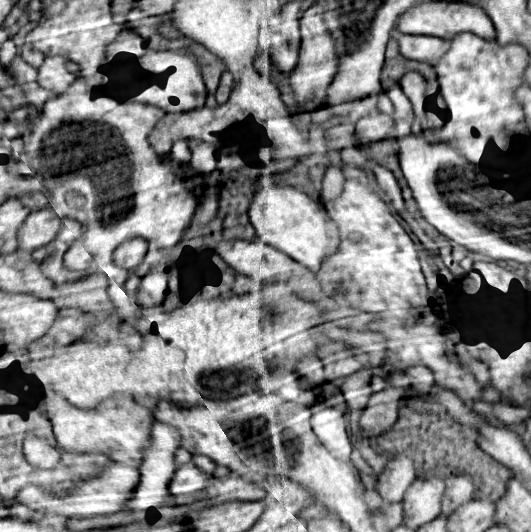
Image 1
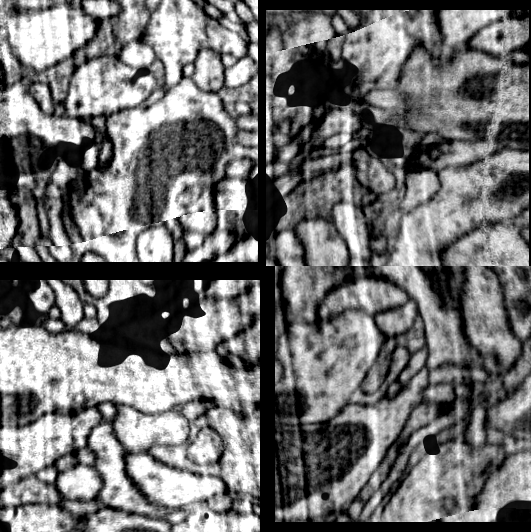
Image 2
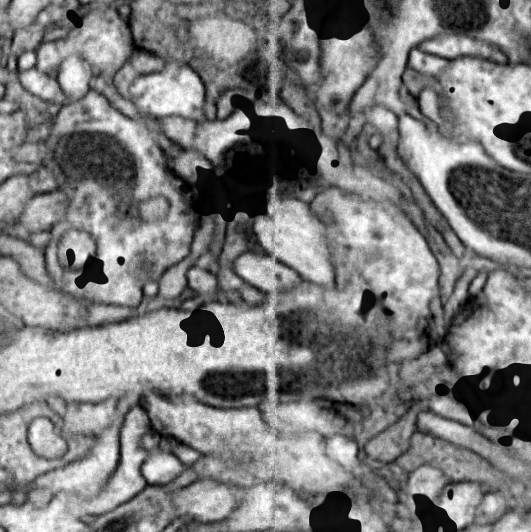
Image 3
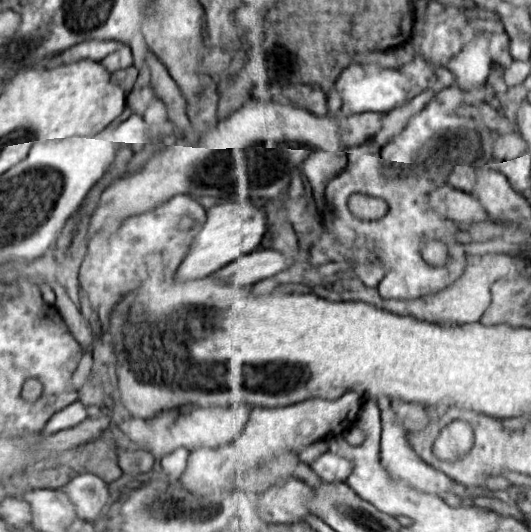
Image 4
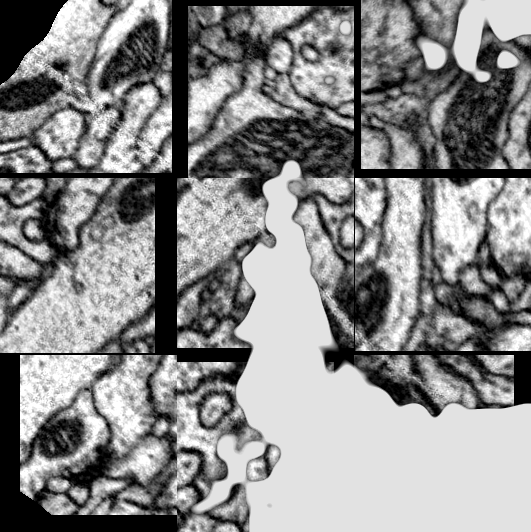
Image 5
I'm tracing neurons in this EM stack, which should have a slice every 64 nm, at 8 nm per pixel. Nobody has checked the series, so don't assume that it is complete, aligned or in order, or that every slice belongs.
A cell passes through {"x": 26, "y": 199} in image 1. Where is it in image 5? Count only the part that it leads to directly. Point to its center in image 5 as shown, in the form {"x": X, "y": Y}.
{"x": 185, "y": 499}

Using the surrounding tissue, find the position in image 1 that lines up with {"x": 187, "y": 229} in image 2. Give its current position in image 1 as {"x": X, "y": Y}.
{"x": 50, "y": 242}

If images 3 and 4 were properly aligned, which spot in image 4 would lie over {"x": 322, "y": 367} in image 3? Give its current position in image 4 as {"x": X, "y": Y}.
{"x": 184, "y": 366}

